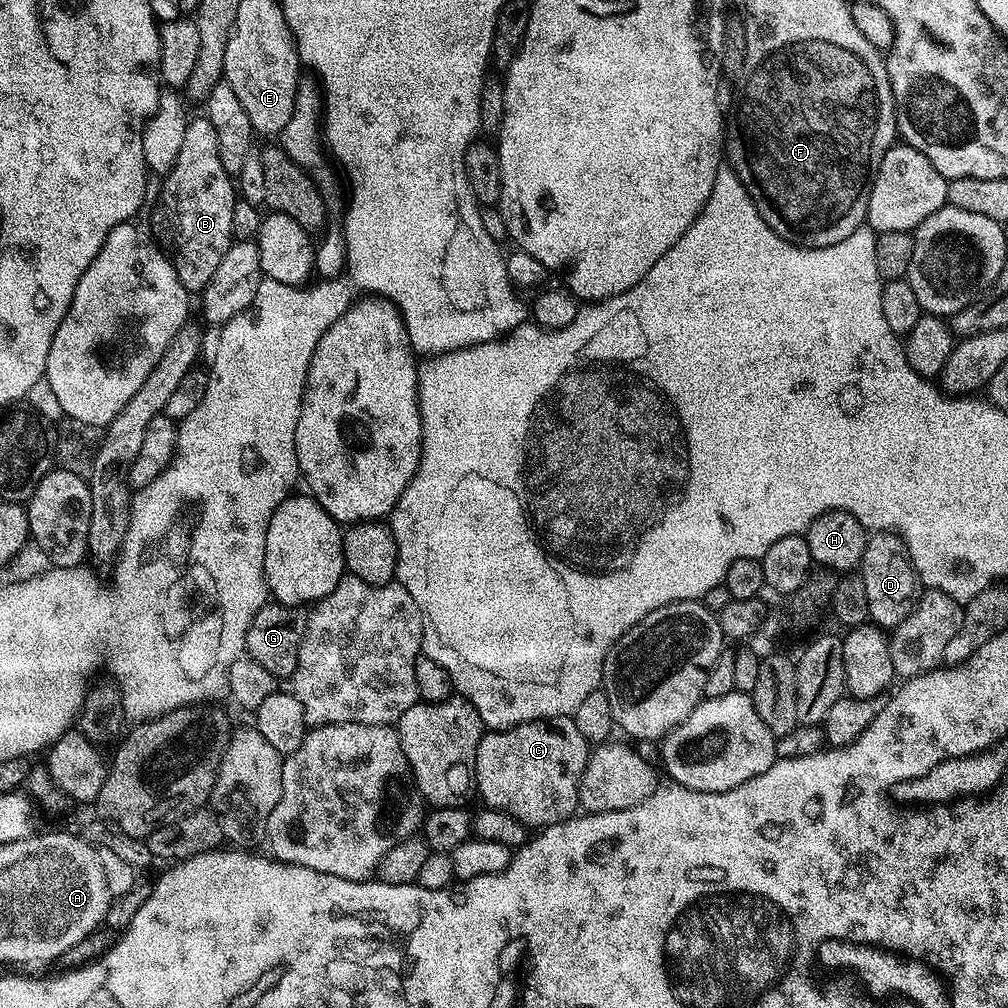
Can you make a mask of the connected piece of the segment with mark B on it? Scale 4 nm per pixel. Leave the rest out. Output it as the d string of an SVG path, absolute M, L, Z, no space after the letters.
M207 118L189 119L178 162L163 177L160 196L151 209L150 227L151 235L174 266L178 282L188 293L203 293L210 278L214 278L214 270L218 270L218 262L222 262L226 250L234 243L232 219L237 199L237 185L218 154L214 126Z

